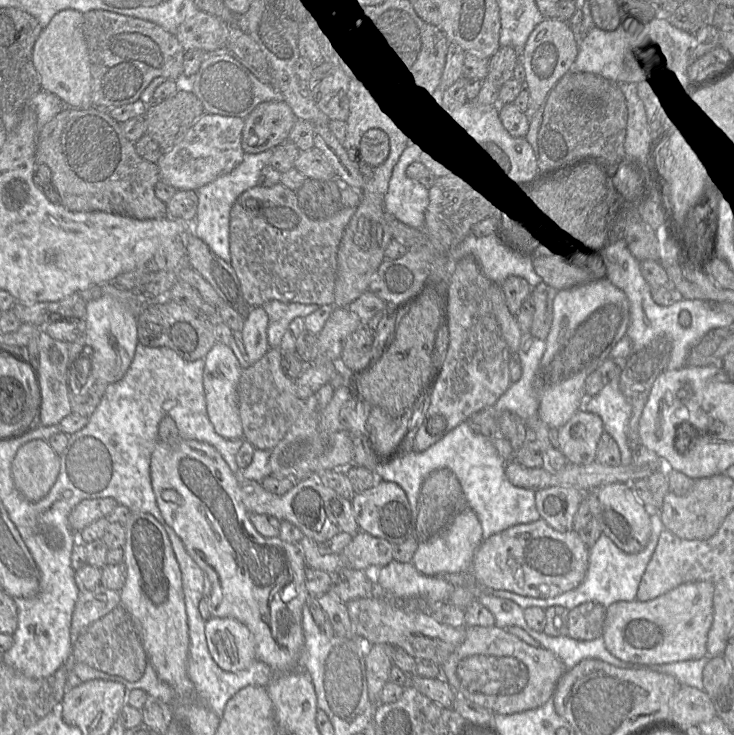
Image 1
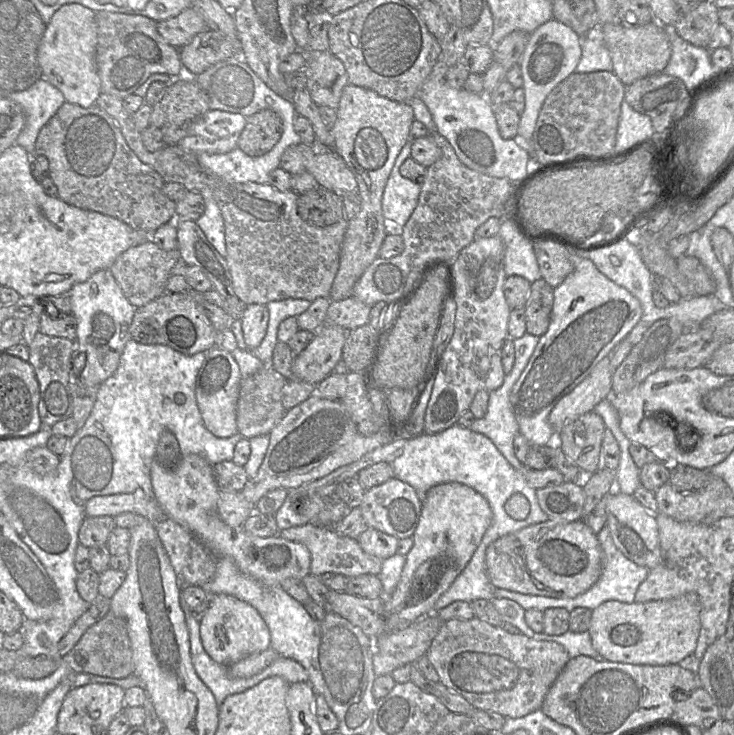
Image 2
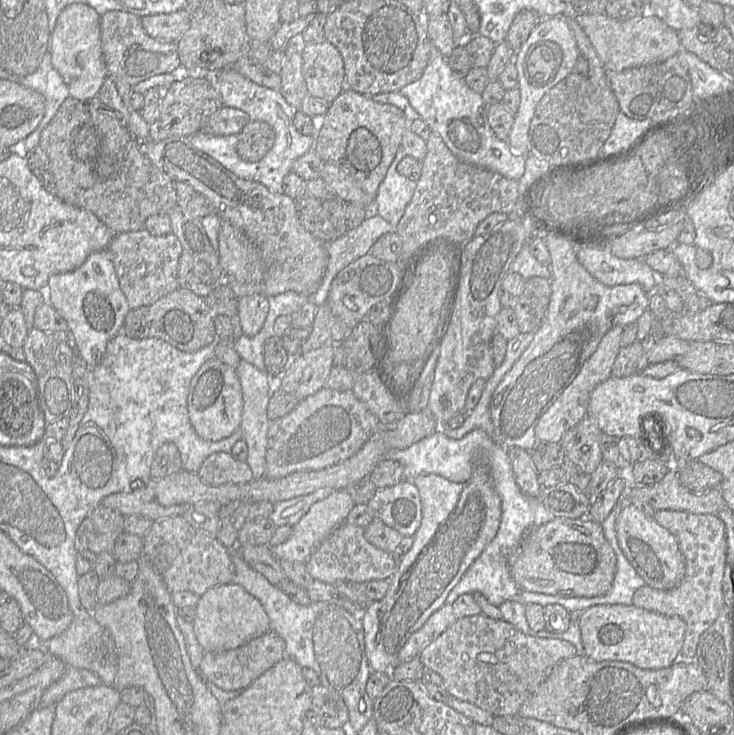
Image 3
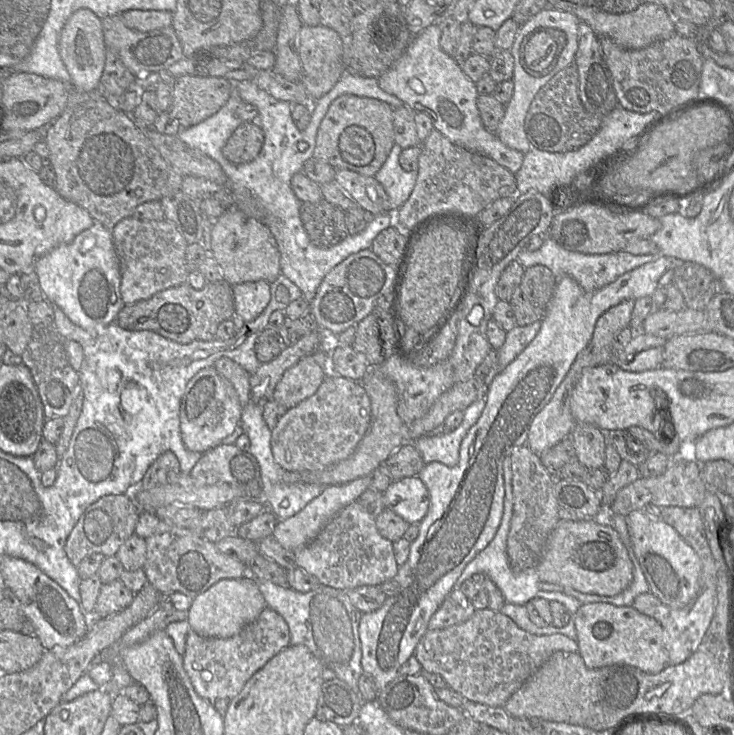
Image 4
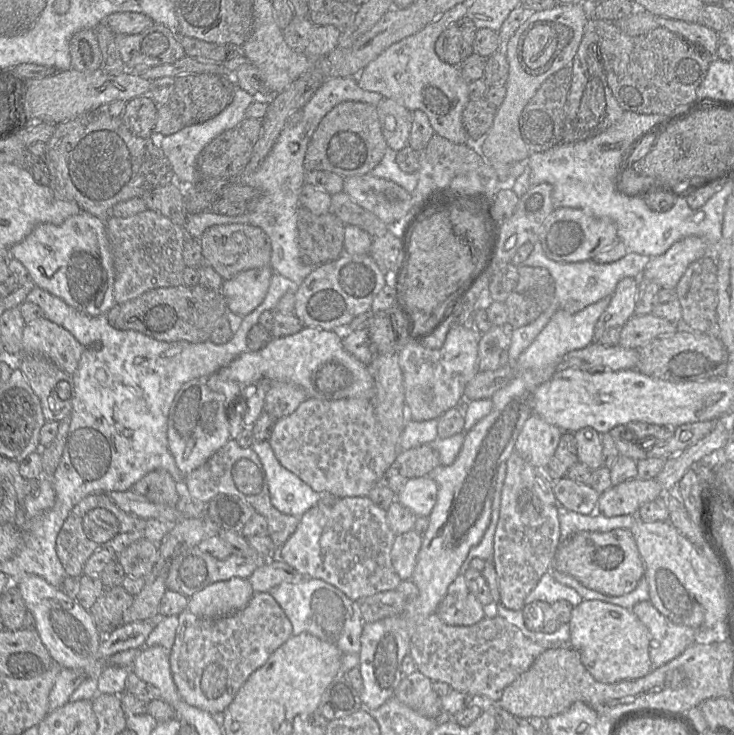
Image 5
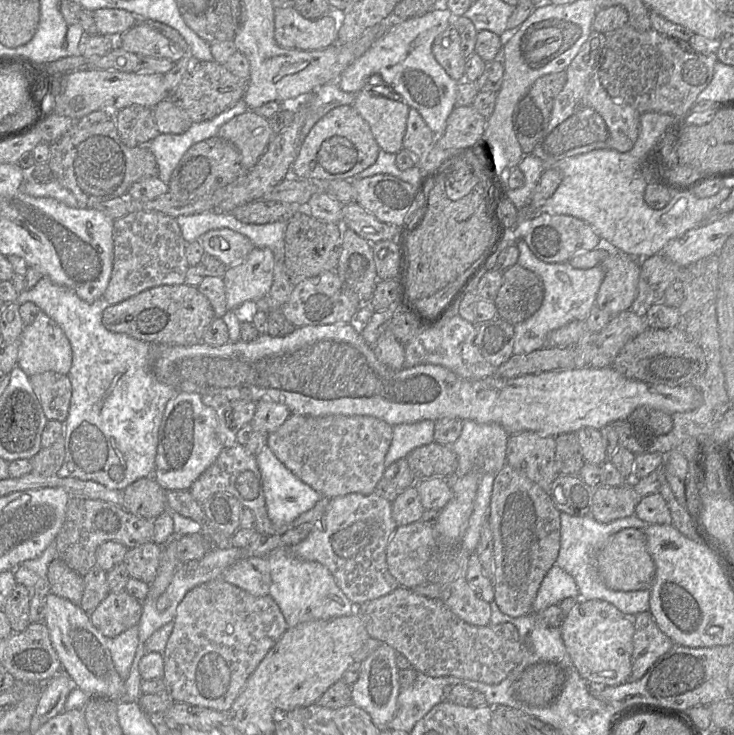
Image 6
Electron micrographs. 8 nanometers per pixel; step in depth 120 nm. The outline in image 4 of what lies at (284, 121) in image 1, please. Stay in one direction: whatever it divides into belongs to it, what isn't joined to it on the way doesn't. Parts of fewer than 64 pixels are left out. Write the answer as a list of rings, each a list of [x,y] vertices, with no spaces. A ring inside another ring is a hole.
[[[242,122],[225,143],[223,156],[233,164],[252,162],[260,153],[264,133],[257,122]]]

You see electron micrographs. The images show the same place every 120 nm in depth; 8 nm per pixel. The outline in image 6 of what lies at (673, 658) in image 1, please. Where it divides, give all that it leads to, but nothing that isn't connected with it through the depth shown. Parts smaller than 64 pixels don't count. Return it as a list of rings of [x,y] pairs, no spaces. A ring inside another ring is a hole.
[[[579,600],[560,626],[564,645],[573,665],[588,683],[619,685],[627,682],[632,671],[634,622],[604,600]]]

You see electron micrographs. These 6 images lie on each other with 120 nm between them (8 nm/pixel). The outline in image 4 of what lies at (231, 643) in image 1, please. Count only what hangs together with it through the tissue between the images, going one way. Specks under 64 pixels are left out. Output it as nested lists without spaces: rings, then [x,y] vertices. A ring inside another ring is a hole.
[[[252,576],[221,579],[193,599],[188,610],[187,621],[190,627],[202,637],[230,638],[256,620],[266,607],[258,582]]]

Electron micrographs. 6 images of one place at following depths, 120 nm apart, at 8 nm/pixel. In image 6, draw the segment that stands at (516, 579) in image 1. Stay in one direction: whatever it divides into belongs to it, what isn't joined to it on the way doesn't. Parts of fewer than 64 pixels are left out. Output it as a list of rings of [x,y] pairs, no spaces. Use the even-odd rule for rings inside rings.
[[[625,528],[612,535],[598,555],[598,571],[604,584],[611,590],[650,590],[655,581],[656,566],[648,552],[644,531]]]

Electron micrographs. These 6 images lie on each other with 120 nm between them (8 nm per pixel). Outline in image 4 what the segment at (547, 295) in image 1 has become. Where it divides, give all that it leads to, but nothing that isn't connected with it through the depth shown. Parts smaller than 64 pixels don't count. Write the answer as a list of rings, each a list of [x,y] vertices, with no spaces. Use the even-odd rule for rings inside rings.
[[[544,265],[525,268],[520,284],[514,290],[509,304],[513,310],[517,326],[523,327],[541,321],[553,296],[557,278]]]

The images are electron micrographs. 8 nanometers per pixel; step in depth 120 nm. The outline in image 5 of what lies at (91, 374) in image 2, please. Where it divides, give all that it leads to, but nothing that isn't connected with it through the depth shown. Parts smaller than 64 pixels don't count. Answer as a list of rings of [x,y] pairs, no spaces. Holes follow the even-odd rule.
[[[82,211],[69,217],[60,225],[40,224],[24,240],[10,248],[9,256],[27,268],[37,287],[62,299],[81,313],[92,317],[105,315],[116,304],[114,301],[114,261],[106,220]]]

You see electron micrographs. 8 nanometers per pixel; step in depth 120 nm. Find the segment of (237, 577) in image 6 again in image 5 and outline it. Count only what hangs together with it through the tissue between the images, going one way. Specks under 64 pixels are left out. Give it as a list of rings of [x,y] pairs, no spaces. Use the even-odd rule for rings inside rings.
[[[267,559],[248,578],[255,593],[268,592],[282,582],[300,582],[305,578],[297,570],[281,560]]]

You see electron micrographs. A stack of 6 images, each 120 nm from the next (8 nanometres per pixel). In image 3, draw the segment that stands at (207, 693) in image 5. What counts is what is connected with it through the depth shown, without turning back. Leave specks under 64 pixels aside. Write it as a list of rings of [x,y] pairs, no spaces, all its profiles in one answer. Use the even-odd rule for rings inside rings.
[[[270,630],[236,649],[220,652],[204,652],[198,673],[207,683],[212,683],[222,690],[243,691],[285,656],[284,640]]]

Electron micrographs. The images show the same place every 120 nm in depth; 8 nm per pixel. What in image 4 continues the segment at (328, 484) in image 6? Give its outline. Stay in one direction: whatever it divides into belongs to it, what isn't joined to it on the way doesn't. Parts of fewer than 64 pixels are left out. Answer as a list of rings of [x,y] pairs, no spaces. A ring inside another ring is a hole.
[[[328,374],[317,391],[279,419],[271,432],[274,460],[290,472],[319,471],[349,457],[370,425],[371,403],[360,382]]]

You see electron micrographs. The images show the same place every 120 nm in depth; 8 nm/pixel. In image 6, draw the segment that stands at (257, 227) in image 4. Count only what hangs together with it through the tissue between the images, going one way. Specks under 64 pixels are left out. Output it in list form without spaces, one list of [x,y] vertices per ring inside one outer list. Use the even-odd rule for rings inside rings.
[[[229,228],[210,230],[199,242],[206,254],[216,257],[226,267],[242,262],[255,247],[248,237]]]

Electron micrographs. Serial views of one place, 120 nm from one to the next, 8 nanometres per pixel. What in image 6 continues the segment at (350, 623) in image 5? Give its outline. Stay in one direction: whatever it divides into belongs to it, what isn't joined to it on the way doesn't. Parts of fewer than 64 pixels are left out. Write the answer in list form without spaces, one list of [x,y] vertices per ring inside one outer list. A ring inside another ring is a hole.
[[[279,547],[274,549],[267,556],[267,560],[270,565],[271,573],[269,595],[279,606],[287,625],[290,628],[303,622],[312,620],[329,620],[335,617],[350,615],[355,612],[356,605],[349,600],[337,585],[332,573],[321,563],[295,558],[289,554],[289,547]]]

